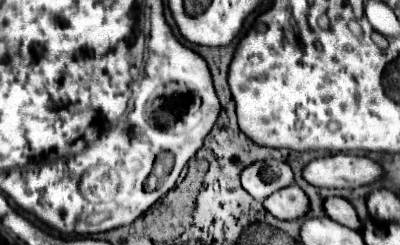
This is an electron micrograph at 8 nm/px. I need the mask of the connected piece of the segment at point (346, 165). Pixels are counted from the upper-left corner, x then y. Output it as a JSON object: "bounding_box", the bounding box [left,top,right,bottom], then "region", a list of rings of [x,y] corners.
{"bounding_box":[304,154,384,188],"region":[[[330,154],[304,168],[304,178],[320,188],[358,188],[378,182],[382,176],[384,168],[380,164],[354,154]]]}

